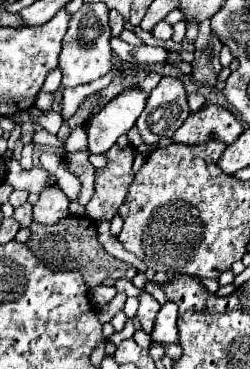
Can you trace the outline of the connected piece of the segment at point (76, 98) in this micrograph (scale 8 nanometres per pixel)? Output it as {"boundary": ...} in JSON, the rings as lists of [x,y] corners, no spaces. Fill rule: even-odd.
{"boundary":[[[114,68],[110,74],[98,78],[98,80],[94,80],[94,82],[90,82],[90,84],[86,84],[86,86],[66,88],[66,90],[64,90],[64,104],[62,104],[62,118],[68,120],[70,116],[74,116],[74,112],[76,112],[78,106],[84,102],[84,98],[88,98],[90,94],[96,94],[98,90],[106,88],[116,74],[120,74],[120,72]]]}

